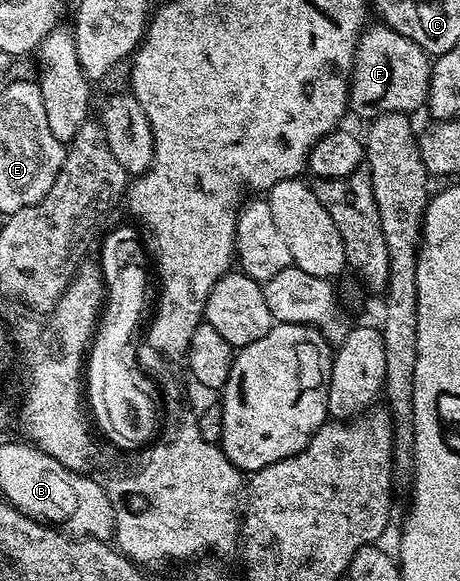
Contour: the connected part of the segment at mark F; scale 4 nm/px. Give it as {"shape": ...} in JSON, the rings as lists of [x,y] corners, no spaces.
{"shape":[[[378,22],[367,27],[358,37],[358,45],[354,51],[354,69],[350,72],[351,113],[358,116],[373,117],[384,112],[414,111],[425,105],[430,89],[431,57],[412,38],[404,38],[404,34],[396,34],[388,25]]]}

